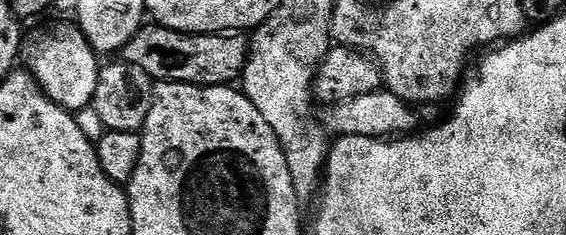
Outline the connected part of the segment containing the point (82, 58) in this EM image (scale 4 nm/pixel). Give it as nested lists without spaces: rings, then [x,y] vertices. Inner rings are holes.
[[[75,22],[56,23],[53,27],[38,32],[32,48],[29,51],[27,48],[26,59],[27,55],[27,70],[44,90],[47,99],[73,113],[83,111],[91,104],[94,89],[100,80],[101,64],[98,62],[96,50],[90,45],[90,41],[86,41]]]

